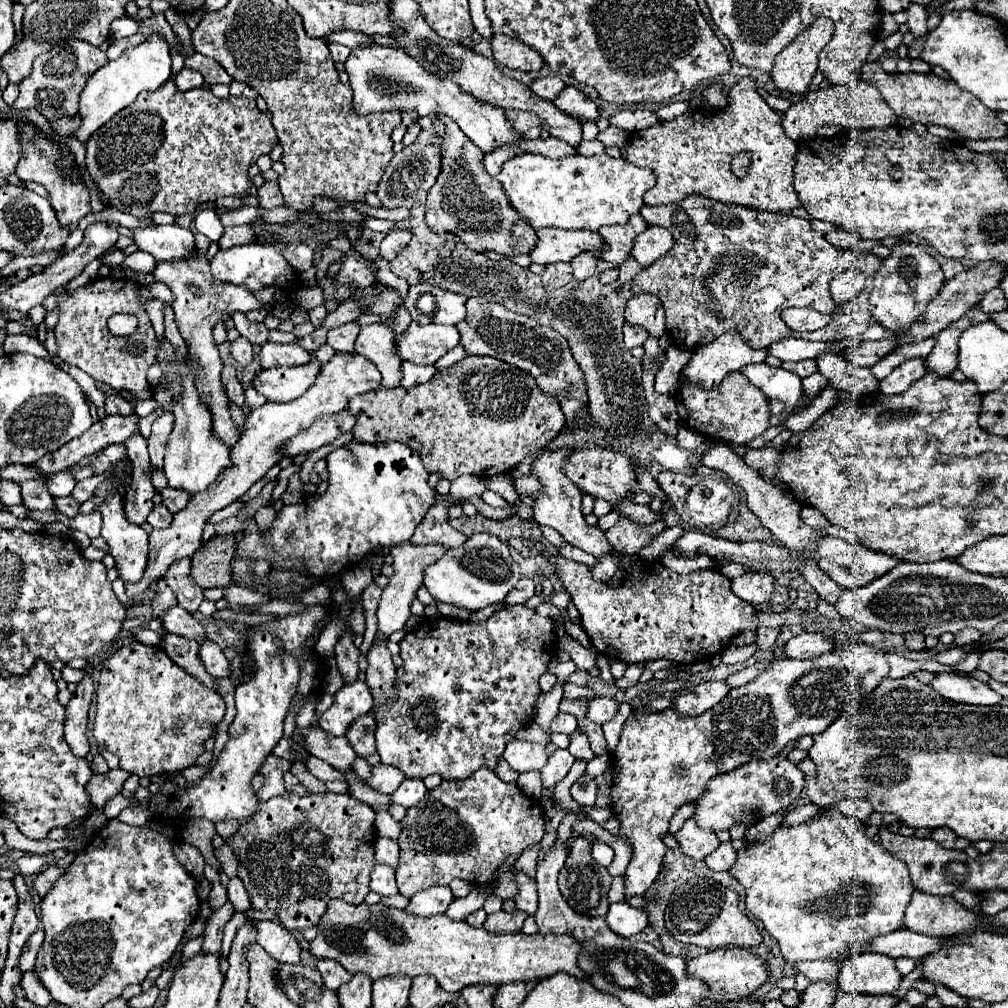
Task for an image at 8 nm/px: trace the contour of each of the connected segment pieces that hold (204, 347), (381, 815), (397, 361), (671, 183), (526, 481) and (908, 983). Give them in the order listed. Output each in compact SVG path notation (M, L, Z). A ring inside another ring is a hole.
M197 253L197 259L189 259L189 263L157 263L153 275L157 281L165 283L175 293L175 303L173 303L175 323L179 327L181 337L187 343L189 363L199 365L199 369L195 373L195 387L201 393L201 403L205 407L209 407L209 411L211 411L213 435L219 441L223 441L229 449L233 449L233 445L239 441L239 431L231 419L229 401L223 391L223 383L221 383L223 363L221 363L221 357L219 357L219 351L217 351L211 331L213 331L215 323L227 313L235 313L235 311L247 313L251 309L265 309L271 313L273 303L259 301L257 297L253 297L253 293L249 293L243 287L233 287L231 283L217 283L209 271L209 263L203 253Z
M375 809L375 829L379 835L393 837L393 839L397 839L401 831L399 823L389 815L387 809Z
M365 325L361 335L357 337L355 351L365 355L383 375L383 387L399 387L403 373L401 373L401 357L397 355L393 333L381 325Z
M745 77L729 91L729 105L727 109L689 109L681 117L673 121L659 121L657 125L637 131L629 137L629 143L623 147L625 159L629 163L637 163L639 167L649 167L657 175L657 185L645 193L645 205L669 205L685 199L687 195L703 195L721 203L743 205L755 211L769 211L769 213L785 213L795 207L803 207L793 187L793 151L797 151L797 143L791 141L783 127L781 117L765 103L765 99L757 93L755 81ZM737 151L753 153L753 167L745 179L737 179L729 171L729 159L737 155Z
M531 475L519 477L519 479L515 479L515 489L517 489L517 493L527 493L527 495L533 495L533 493L537 491L537 481L535 481Z
M923 958L918 959L916 961L915 969L909 975L907 975L906 978L902 978L900 987L899 989L897 989L897 993L895 993L895 999L899 999L899 1001L901 1001L901 999L904 999L907 991L909 991L909 989L912 989L912 984L914 983L914 981L921 977L922 963Z

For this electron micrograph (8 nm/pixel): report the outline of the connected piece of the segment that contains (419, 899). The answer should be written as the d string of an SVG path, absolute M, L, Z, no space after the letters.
M433 885L433 887L413 895L411 903L407 905L407 911L413 915L419 915L419 917L429 917L429 915L445 913L451 901L453 901L453 893L449 887Z

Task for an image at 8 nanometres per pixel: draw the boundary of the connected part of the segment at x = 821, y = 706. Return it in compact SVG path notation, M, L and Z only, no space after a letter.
M849 645L835 647L829 653L823 653L813 659L773 659L765 671L759 673L753 681L735 687L729 695L717 703L713 709L705 711L697 717L681 717L675 709L663 709L645 713L643 709L633 709L627 717L621 739L617 747L609 753L611 765L617 771L611 785L611 811L619 821L619 837L623 837L631 849L631 861L625 873L625 895L643 895L651 883L657 879L663 855L667 853L667 845L663 843L663 835L669 831L669 821L675 811L701 797L707 789L707 783L721 773L733 771L753 759L771 759L779 755L779 751L789 743L797 741L803 735L823 733L837 717L843 703L863 699L877 681L889 675L889 663L881 651L871 645Z

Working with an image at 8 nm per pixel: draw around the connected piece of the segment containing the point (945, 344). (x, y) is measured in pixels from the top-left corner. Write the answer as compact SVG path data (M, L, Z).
M963 315L959 321L951 323L951 327L943 329L937 337L937 343L933 351L925 357L925 365L931 373L939 377L951 377L951 373L957 369L957 341L959 335L965 331L965 327L971 325L971 319Z

